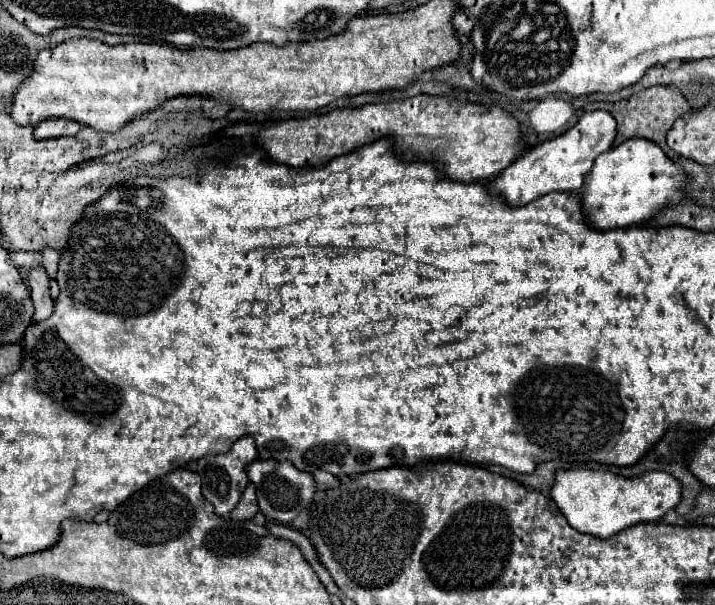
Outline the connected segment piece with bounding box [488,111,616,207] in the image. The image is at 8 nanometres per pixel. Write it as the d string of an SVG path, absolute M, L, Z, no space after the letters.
M608 111L584 113L566 133L522 153L510 167L488 183L488 193L502 197L510 207L520 207L552 191L578 191L584 185L584 177L592 169L596 157L612 149L614 137L616 121Z

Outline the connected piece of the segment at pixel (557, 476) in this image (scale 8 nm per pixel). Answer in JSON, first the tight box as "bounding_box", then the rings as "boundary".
{"bounding_box":[550,469,680,539],"boundary":[[[568,469],[554,473],[550,495],[576,531],[608,539],[630,525],[658,521],[668,509],[674,509],[680,501],[680,483],[666,471],[646,471],[638,477],[620,477],[610,471]]]}

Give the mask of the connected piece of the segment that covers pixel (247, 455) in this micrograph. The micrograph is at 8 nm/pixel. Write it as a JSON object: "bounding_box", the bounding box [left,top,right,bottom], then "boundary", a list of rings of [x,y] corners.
{"bounding_box":[196,435,258,515],"boundary":[[[244,435],[244,439],[238,439],[224,455],[204,455],[204,459],[196,461],[196,471],[202,477],[202,495],[214,505],[216,515],[228,515],[232,507],[236,507],[242,491],[248,485],[246,465],[256,461],[256,457],[258,457],[258,451],[252,435]]]}

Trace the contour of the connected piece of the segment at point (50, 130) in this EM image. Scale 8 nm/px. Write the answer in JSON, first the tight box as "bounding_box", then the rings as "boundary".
{"bounding_box":[34,117,80,139],"boundary":[[[60,117],[60,119],[48,119],[48,121],[42,121],[42,123],[34,129],[34,137],[36,137],[36,139],[64,137],[64,135],[76,135],[78,131],[80,131],[80,123]]]}

